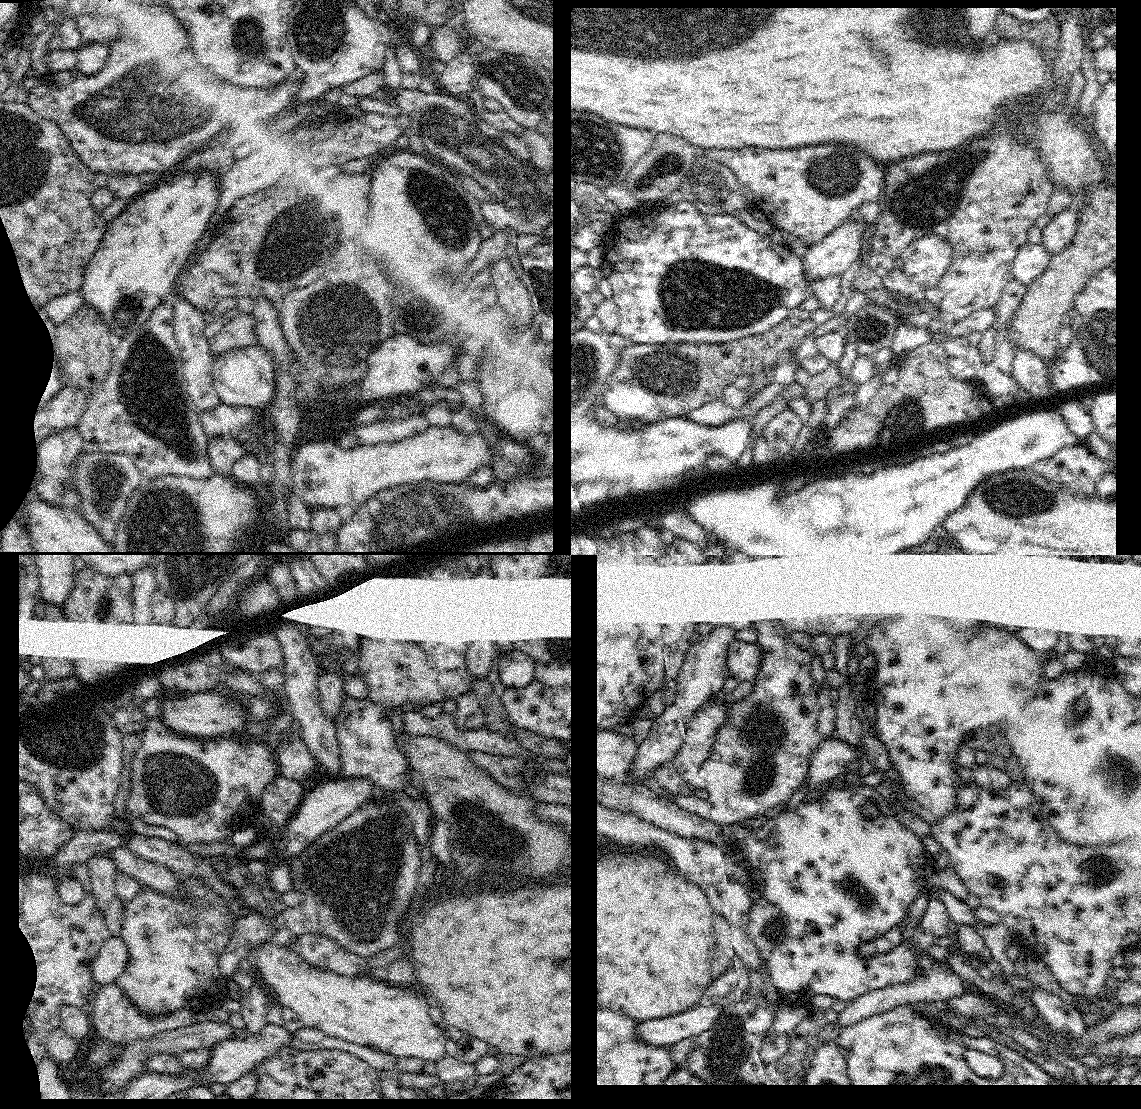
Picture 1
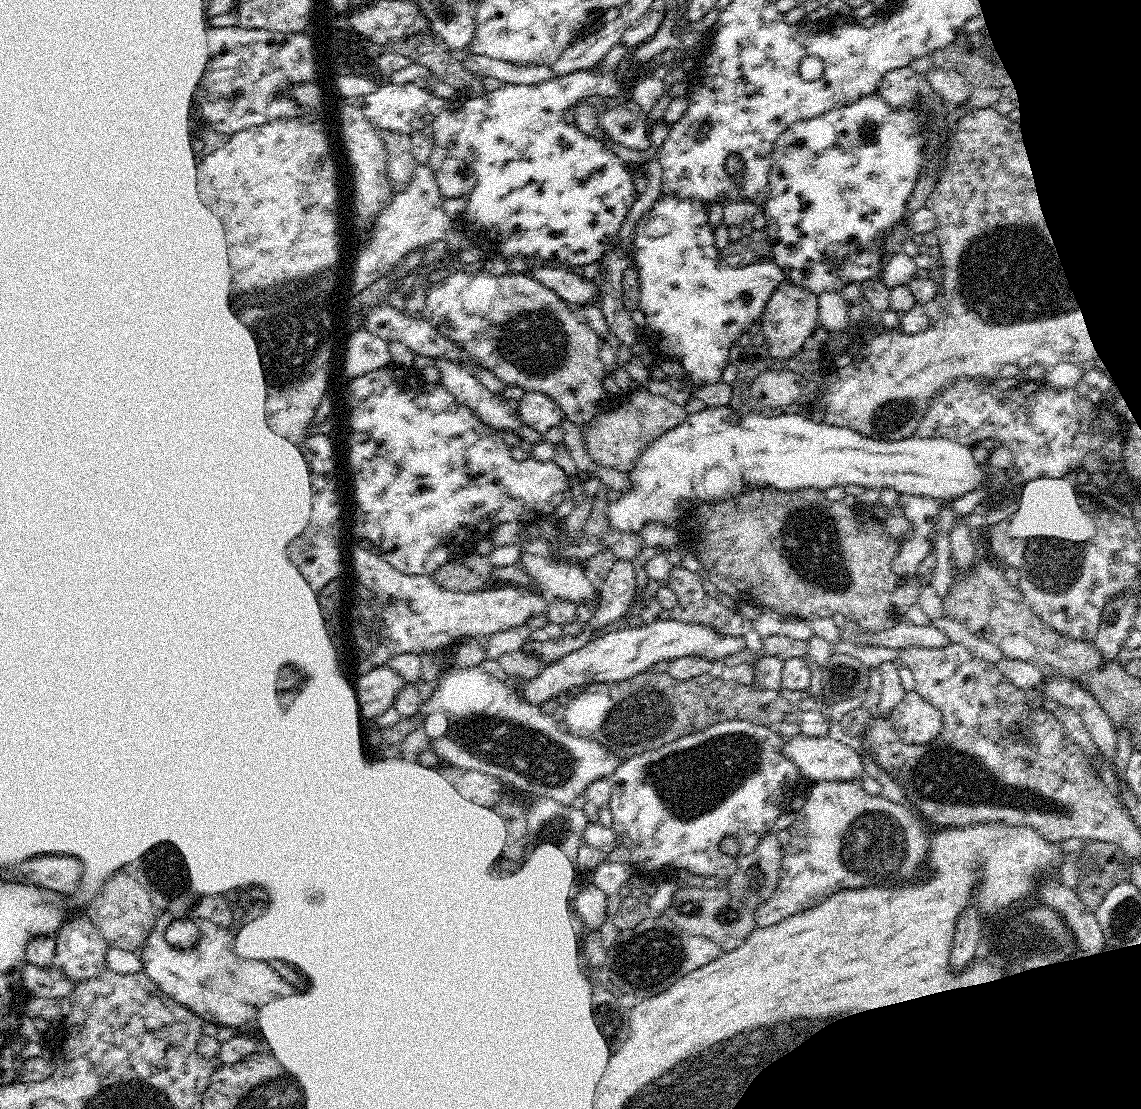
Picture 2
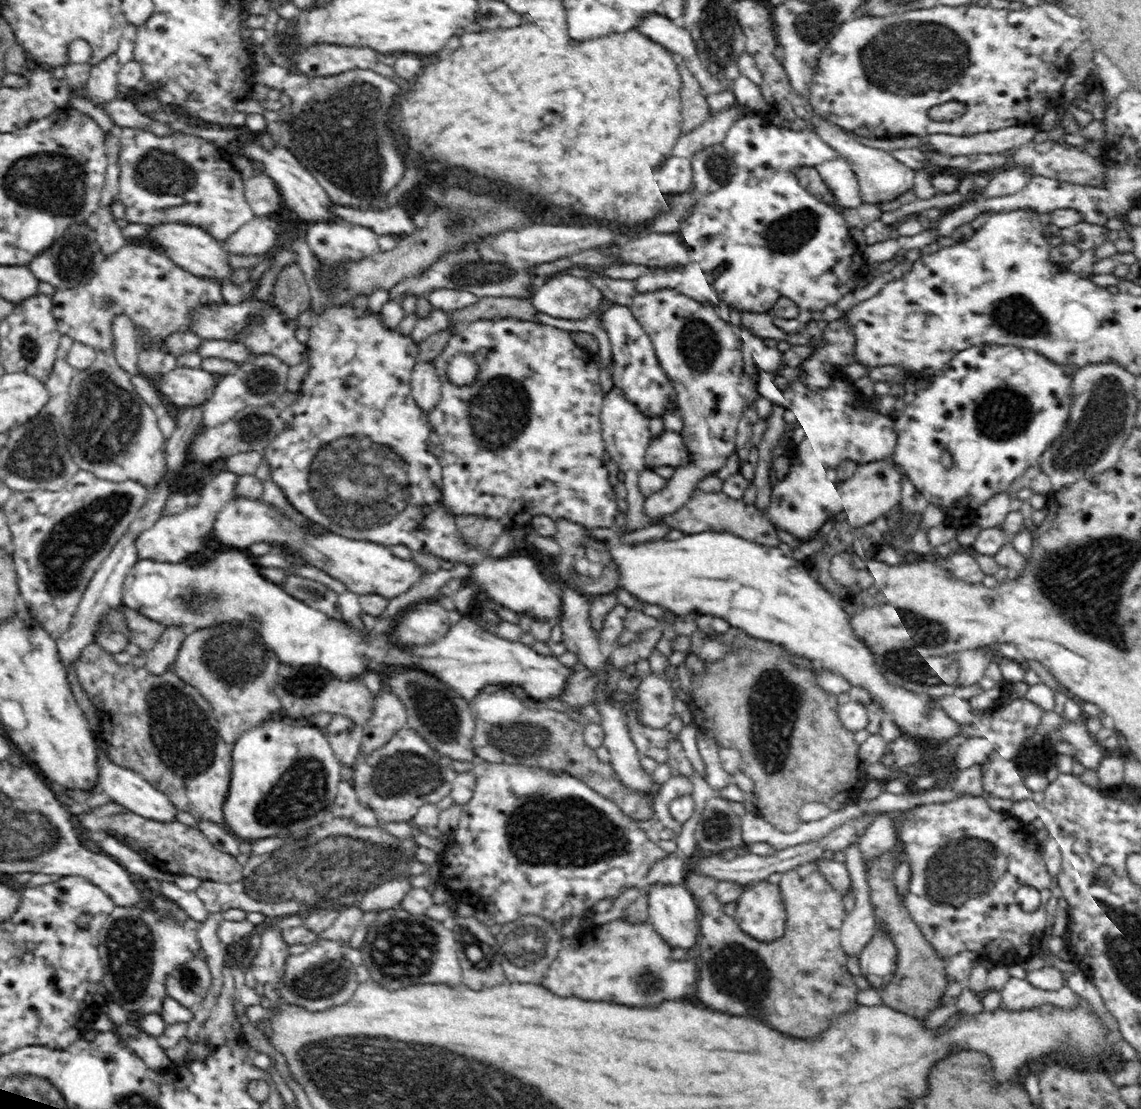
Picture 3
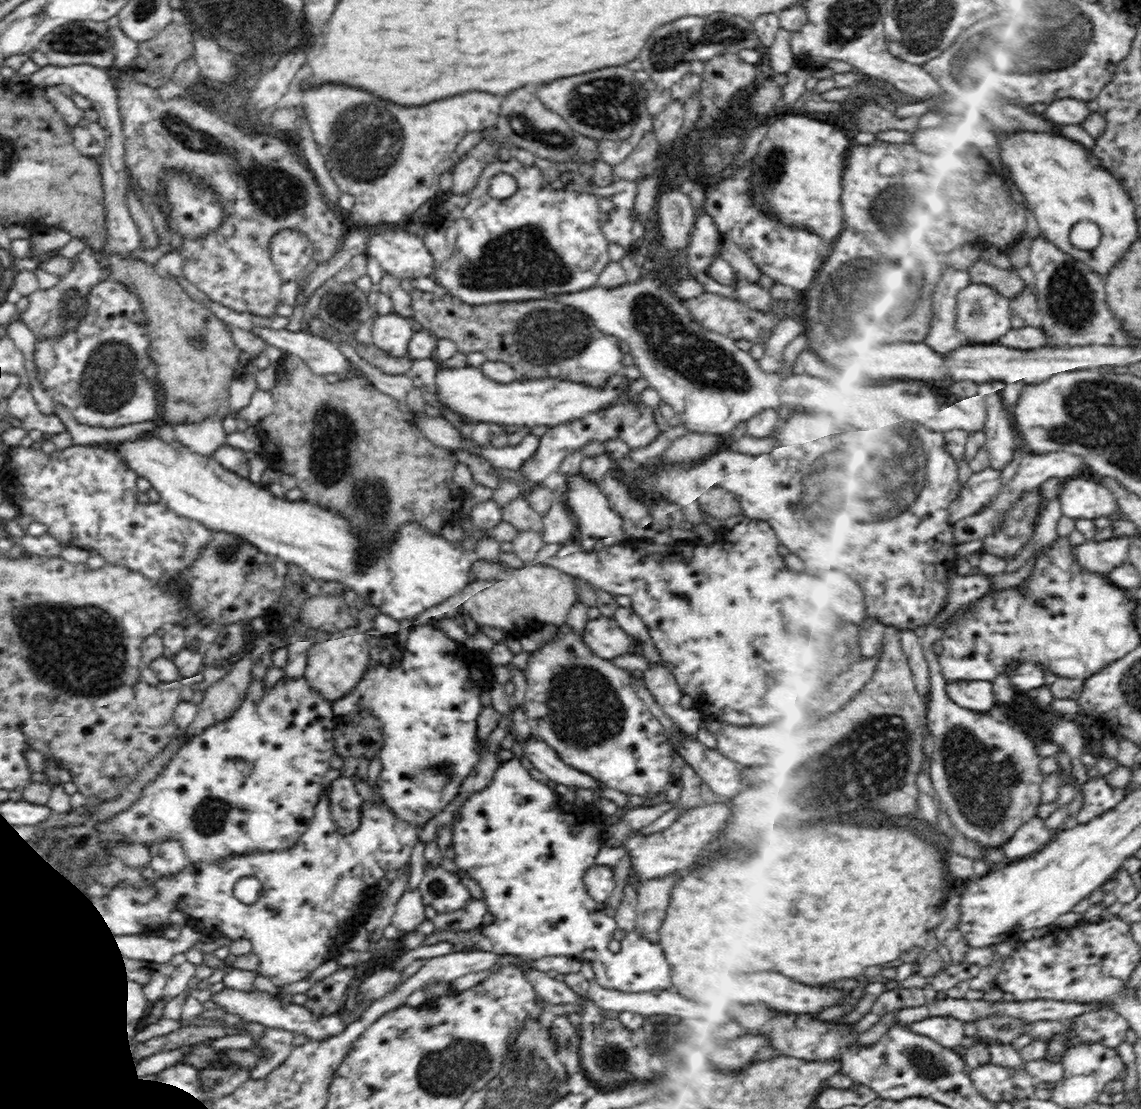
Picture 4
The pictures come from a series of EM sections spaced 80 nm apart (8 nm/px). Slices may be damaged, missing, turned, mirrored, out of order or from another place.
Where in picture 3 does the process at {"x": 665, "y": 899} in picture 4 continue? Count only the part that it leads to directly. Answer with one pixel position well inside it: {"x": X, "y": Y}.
{"x": 694, "y": 109}

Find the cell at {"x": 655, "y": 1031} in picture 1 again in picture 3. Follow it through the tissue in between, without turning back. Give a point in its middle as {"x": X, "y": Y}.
{"x": 659, "y": 27}

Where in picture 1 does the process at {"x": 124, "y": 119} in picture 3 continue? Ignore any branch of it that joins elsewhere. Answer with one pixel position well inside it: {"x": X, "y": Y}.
{"x": 84, "y": 845}

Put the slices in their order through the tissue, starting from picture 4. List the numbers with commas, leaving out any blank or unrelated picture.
4, 2, 1, 3

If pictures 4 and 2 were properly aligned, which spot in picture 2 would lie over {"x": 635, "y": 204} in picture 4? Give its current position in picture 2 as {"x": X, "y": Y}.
{"x": 590, "y": 864}

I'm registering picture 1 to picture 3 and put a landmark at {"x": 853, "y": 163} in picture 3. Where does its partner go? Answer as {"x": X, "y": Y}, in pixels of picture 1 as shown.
{"x": 902, "y": 978}

